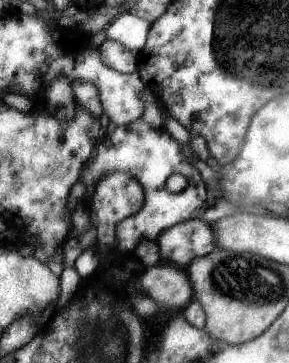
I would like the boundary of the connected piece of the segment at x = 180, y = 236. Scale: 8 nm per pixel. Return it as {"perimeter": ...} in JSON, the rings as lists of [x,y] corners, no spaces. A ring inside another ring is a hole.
{"perimeter":[[[202,218],[180,222],[162,232],[154,242],[160,248],[160,259],[166,259],[179,268],[186,267],[194,258],[216,250],[213,225]]]}

